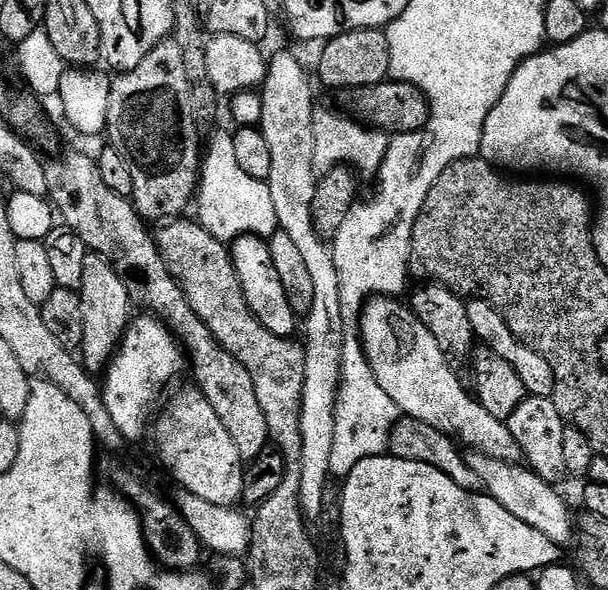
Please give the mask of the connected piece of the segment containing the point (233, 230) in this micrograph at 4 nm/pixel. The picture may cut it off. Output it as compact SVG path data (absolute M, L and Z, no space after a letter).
M230 131L217 132L212 136L208 148L206 145L197 186L197 222L213 238L226 244L234 243L237 237L248 235L270 239L278 231L278 222L268 184L250 177L238 165L232 138Z

